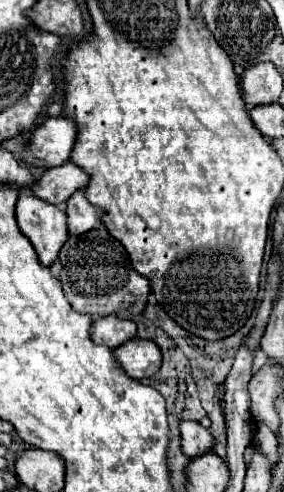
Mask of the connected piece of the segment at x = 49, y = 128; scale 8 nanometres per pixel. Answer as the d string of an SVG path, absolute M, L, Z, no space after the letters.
M48 117L34 129L26 151L22 151L22 161L46 169L66 163L76 141L76 131L74 121L68 117Z

